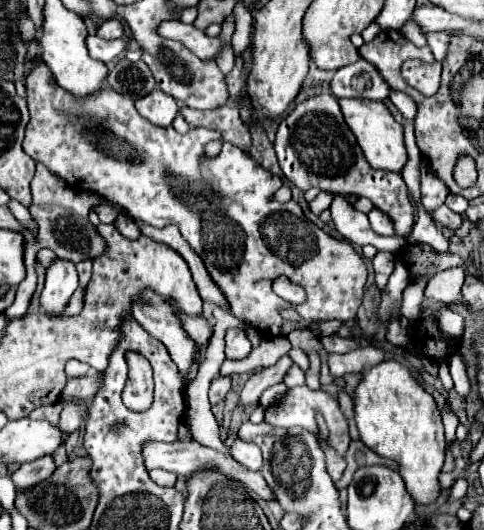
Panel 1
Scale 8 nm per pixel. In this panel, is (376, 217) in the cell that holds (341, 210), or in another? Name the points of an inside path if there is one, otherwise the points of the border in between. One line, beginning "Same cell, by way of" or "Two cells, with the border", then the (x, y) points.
Two cells, with the border (367, 213), (372, 230), (374, 232), (377, 232), (378, 234), (387, 237), (396, 235)

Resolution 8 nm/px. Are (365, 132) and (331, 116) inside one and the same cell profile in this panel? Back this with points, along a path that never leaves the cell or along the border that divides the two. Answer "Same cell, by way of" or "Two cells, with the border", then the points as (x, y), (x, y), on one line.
Two cells, with the border (338, 99), (344, 120), (352, 134), (356, 137), (356, 142), (362, 149), (370, 166), (378, 170), (401, 173)

